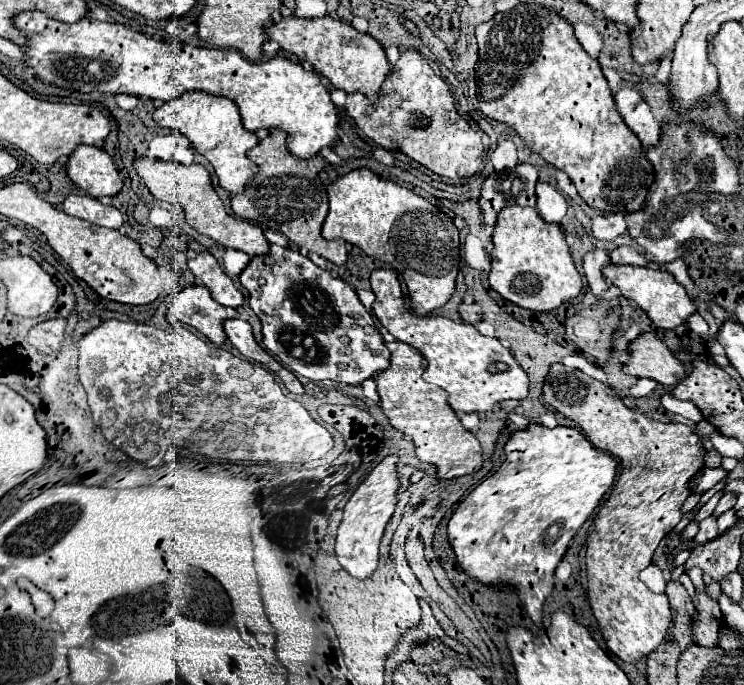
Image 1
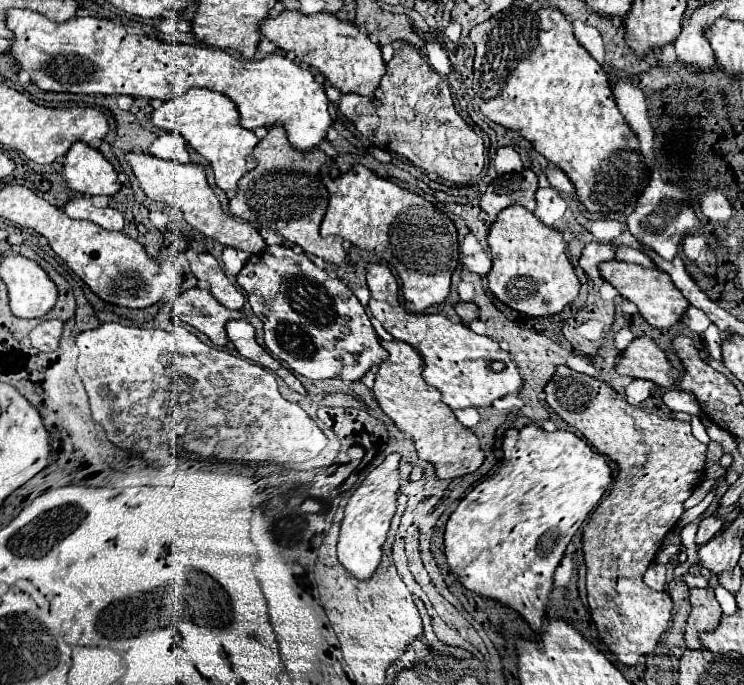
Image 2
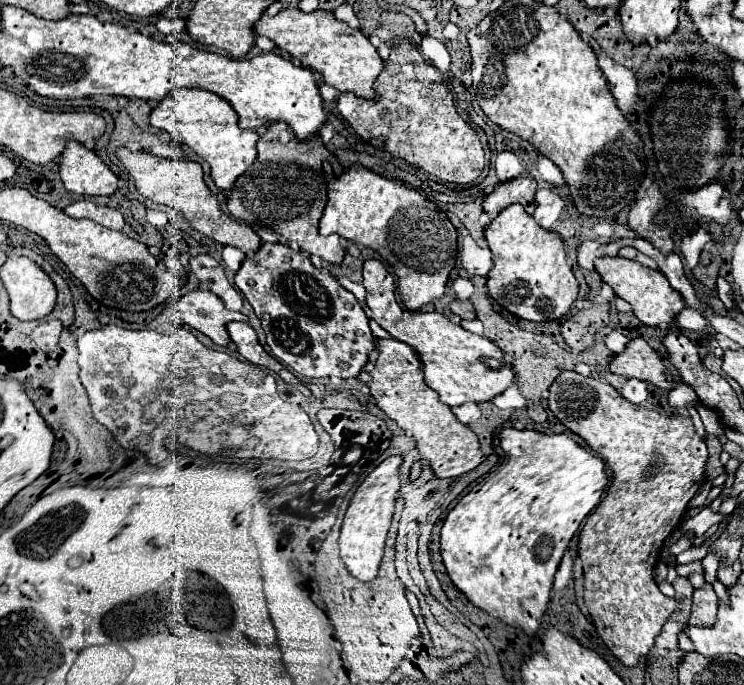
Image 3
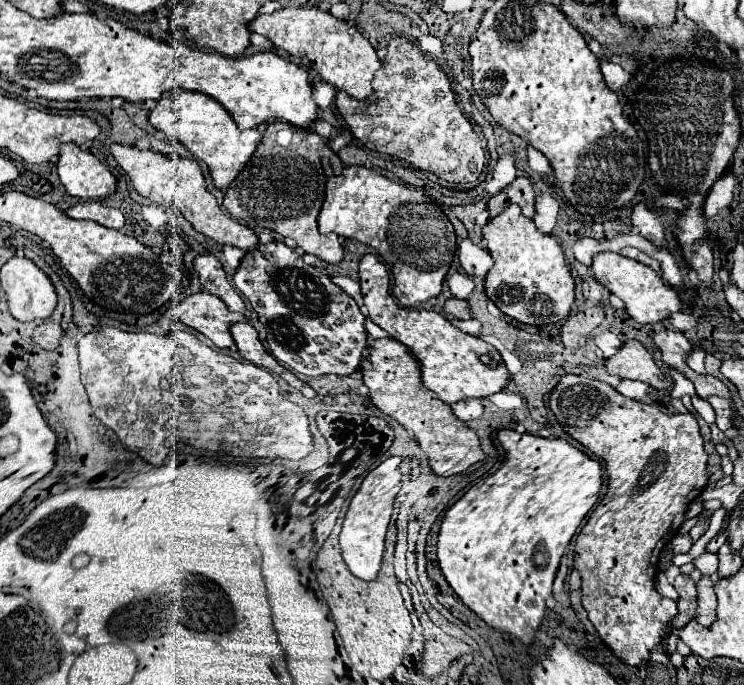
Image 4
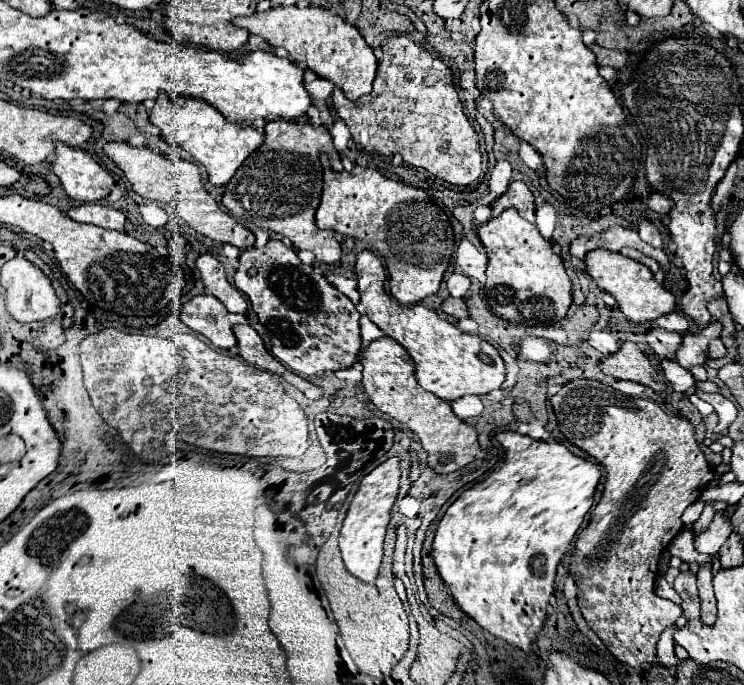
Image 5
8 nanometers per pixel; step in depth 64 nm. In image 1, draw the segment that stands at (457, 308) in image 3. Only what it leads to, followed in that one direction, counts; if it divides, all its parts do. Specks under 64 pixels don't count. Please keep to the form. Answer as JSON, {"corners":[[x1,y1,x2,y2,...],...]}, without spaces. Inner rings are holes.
{"corners":[[462,302,460,308,458,308,458,312,460,312,462,320,468,322,468,324,478,324,478,322,482,320,482,308,480,308,480,304,476,304,476,302,472,302,472,304]]}

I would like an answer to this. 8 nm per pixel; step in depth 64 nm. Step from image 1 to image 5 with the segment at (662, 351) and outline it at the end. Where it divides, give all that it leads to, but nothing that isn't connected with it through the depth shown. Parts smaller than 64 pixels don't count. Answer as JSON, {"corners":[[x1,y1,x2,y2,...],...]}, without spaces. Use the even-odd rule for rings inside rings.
{"corners":[[624,342,618,352,604,358,600,364,602,372,618,380,632,380,652,390,666,390,668,382,664,372,656,370,648,356,638,348,636,342]]}

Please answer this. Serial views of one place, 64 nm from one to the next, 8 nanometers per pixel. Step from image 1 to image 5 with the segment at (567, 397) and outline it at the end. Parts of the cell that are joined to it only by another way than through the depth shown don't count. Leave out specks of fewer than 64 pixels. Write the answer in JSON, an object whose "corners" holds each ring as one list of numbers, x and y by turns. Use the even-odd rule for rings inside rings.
{"corners":[[570,380,552,398,560,432,578,448,588,452,606,470,606,486,600,502,590,512,590,524,578,534,574,544,570,574,580,588,578,604,588,626,600,636,606,648,624,664,636,668,656,660,656,642,664,628,672,626,682,608,654,592,656,566,662,550,682,530,682,510,686,510,708,486,714,472,696,440,694,426,684,416,668,416,658,404,632,398,598,380]]}

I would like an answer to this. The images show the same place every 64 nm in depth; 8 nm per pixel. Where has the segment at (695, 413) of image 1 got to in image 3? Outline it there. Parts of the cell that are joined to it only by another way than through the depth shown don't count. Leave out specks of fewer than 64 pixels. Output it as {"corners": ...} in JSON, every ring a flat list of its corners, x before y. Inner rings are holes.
{"corners":[[678,384,674,390,670,390,668,404,672,408,690,408,690,406,698,404,698,396,696,396,696,392,690,386]]}

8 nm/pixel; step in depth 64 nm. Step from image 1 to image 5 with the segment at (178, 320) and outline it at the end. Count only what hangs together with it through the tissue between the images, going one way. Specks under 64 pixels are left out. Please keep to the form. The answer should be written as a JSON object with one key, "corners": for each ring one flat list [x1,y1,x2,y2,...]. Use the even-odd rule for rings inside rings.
{"corners":[[198,294,188,300,180,310,180,318,190,330,206,336,216,348,222,350,236,346,232,326,248,322,244,314,230,314,218,298,208,294]]}

